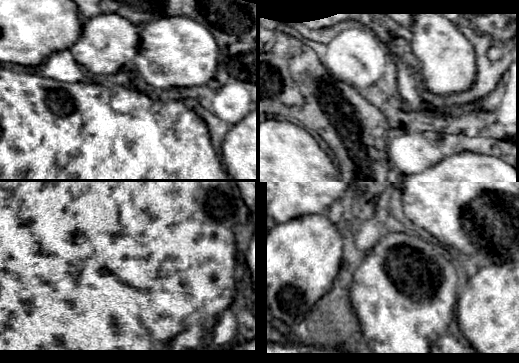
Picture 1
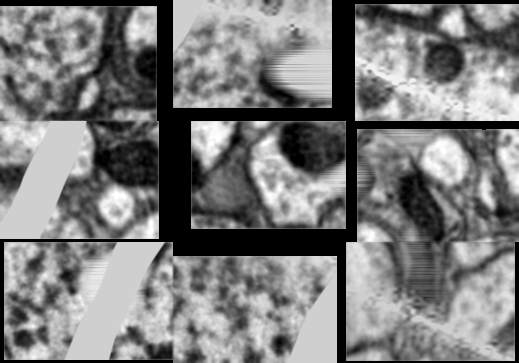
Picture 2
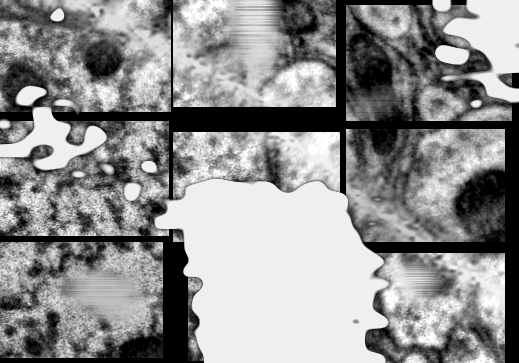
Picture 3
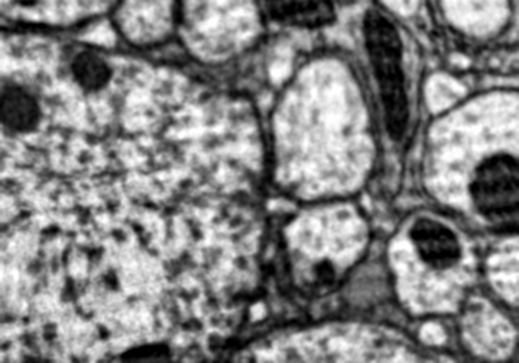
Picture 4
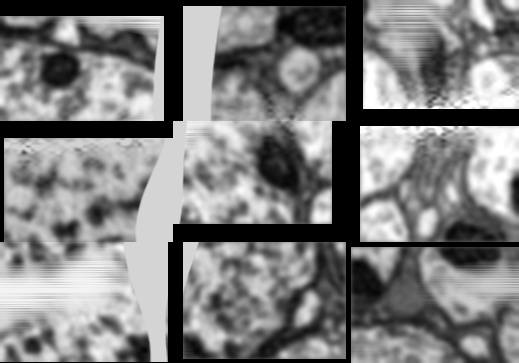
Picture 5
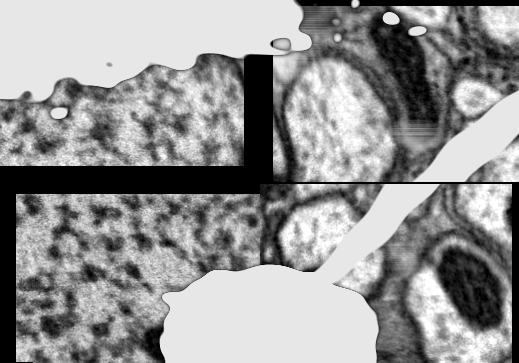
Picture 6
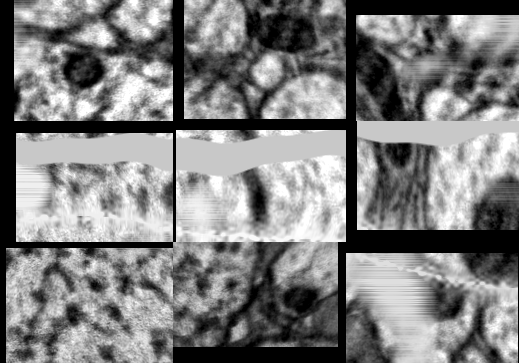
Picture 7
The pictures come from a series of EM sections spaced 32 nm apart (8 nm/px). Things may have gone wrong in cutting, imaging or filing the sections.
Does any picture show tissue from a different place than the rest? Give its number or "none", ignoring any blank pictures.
none

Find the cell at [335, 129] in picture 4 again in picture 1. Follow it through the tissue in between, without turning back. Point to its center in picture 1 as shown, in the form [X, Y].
[284, 178]

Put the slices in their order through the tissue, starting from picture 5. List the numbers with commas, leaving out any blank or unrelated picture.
5, 2, 1, 7, 6, 3, 4

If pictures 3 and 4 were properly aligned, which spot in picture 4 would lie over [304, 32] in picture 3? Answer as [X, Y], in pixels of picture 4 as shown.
[323, 22]

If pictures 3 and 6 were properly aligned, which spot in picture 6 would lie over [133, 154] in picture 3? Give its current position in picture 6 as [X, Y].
[121, 123]

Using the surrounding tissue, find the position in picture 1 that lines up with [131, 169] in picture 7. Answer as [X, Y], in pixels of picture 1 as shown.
[107, 170]

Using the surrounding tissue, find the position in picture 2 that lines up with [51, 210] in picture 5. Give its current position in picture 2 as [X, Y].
[246, 338]

